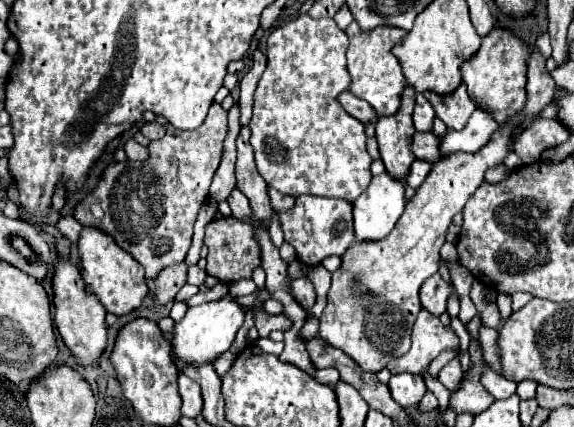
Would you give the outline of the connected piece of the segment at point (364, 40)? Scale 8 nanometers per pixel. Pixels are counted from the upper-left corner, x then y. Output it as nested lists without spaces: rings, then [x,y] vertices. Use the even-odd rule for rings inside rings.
[[[353,21],[347,29],[345,29],[347,37],[349,37],[349,49],[347,49],[347,71],[353,77],[353,83],[349,87],[349,91],[355,97],[365,99],[379,115],[393,115],[397,113],[399,105],[401,105],[401,91],[405,89],[407,81],[401,73],[401,65],[395,59],[395,55],[391,53],[393,45],[397,41],[401,41],[405,37],[403,29],[397,27],[379,27],[379,29],[371,29],[371,31],[363,31],[359,29],[357,21]]]

